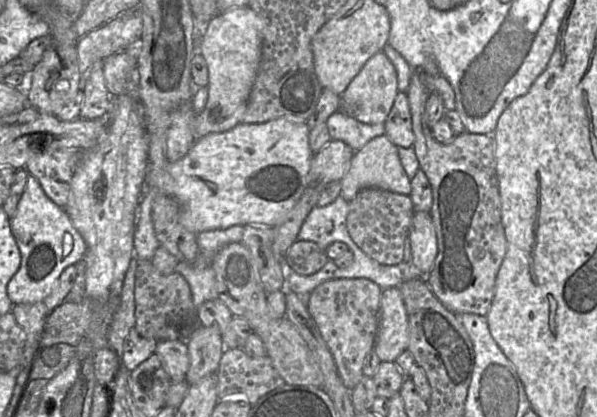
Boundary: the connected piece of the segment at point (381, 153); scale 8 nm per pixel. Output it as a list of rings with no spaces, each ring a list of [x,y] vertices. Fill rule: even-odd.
[[[381,135],[367,142],[355,151],[349,168],[341,180],[341,196],[350,202],[357,193],[365,188],[380,188],[394,193],[410,195],[411,179],[407,176],[398,156],[398,147],[386,135]]]

